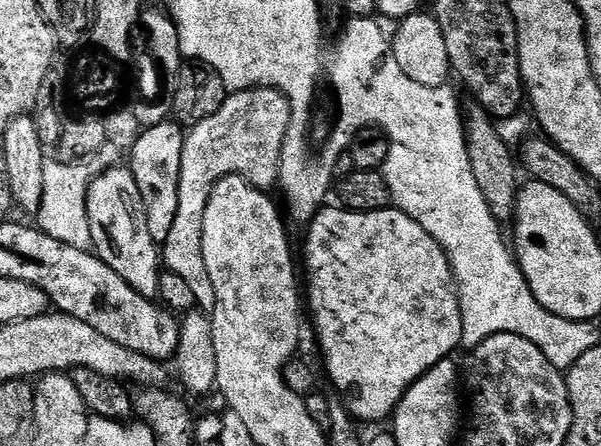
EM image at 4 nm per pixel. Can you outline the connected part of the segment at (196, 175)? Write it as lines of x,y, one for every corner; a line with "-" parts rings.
255,87
253,91
236,91
227,94
221,109
206,120
185,132
184,157
180,161
180,205
176,209
176,221
168,233
168,241
161,244
160,259
167,268
202,267
204,261
204,209
208,209
208,197
212,189
224,177
244,175
254,177
262,163
262,155
270,155
270,171
280,169
280,153
284,149
284,137
290,128
290,102
275,87

